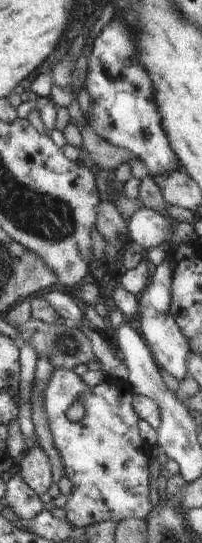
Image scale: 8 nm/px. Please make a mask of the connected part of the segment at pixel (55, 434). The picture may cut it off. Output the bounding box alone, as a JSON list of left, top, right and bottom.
[44,368,152,527]

